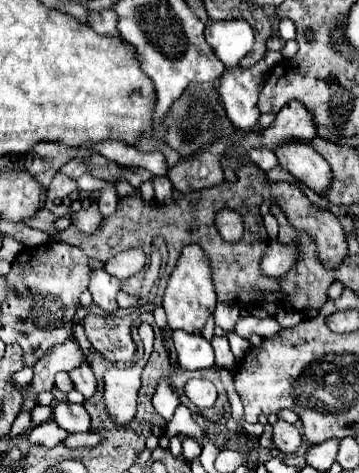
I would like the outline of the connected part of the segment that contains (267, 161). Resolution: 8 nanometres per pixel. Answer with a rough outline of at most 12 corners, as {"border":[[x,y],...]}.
{"border":[[249,150],[247,156],[263,172],[279,166],[273,150]]}

